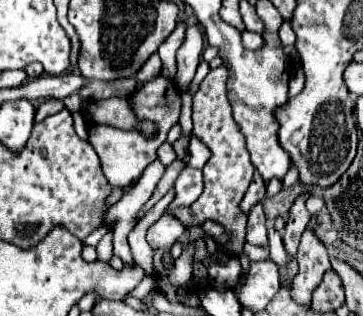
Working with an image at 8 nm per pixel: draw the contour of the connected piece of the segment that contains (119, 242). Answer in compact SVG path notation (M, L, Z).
M153 161L145 167L143 175L129 185L129 189L121 195L121 199L107 209L103 215L103 225L113 229L113 247L115 253L123 259L123 263L133 263L129 243L127 243L127 233L133 229L135 215L143 207L143 201L151 197L155 191L159 179L165 173L165 165L161 161Z

